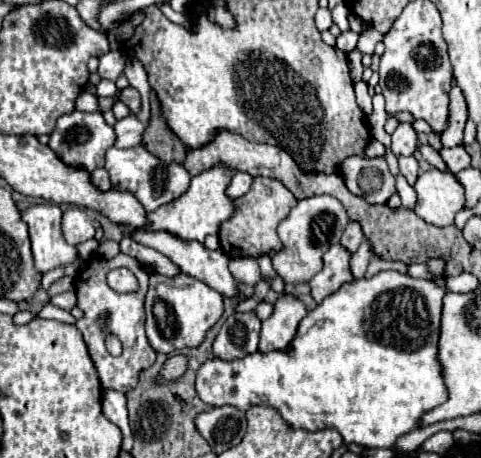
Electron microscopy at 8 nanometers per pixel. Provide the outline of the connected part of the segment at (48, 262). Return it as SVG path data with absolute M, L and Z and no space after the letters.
M34 204L22 210L22 220L28 224L34 264L38 272L44 274L78 258L76 248L70 246L62 236L62 210L56 204Z

